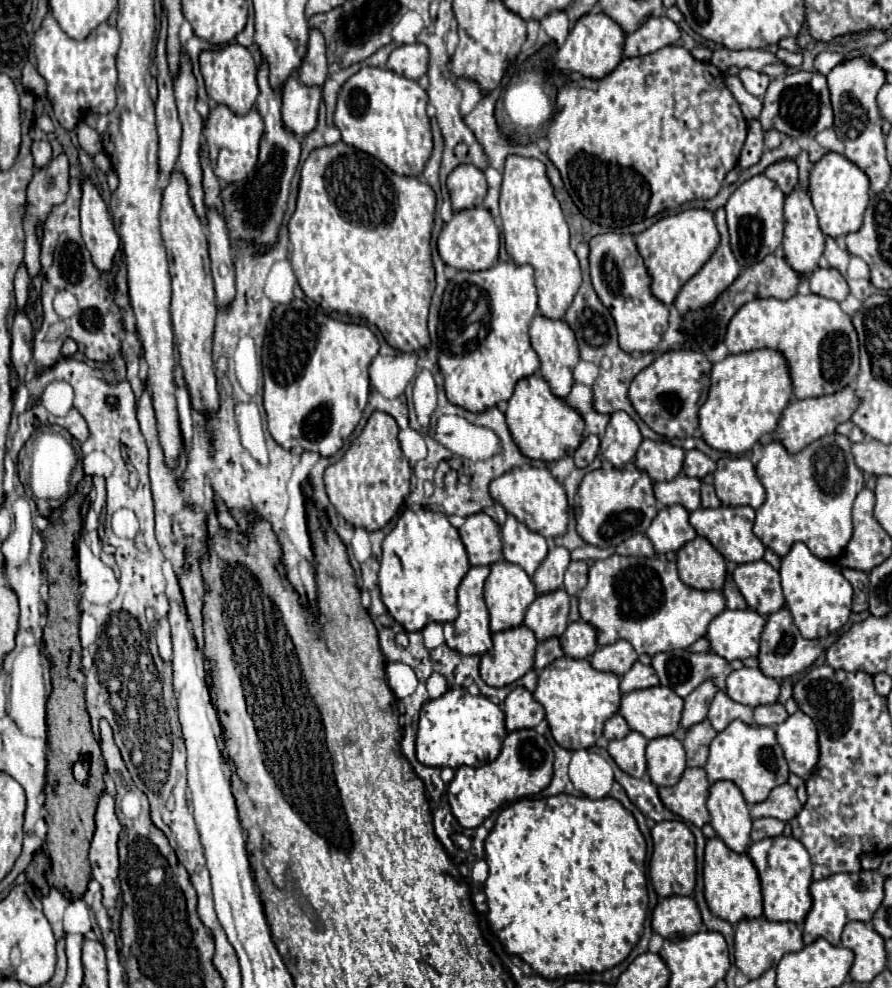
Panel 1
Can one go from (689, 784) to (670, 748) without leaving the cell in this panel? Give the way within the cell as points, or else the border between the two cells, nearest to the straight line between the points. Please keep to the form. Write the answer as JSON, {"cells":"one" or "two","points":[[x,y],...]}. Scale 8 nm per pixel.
{"cells":"two","points":[[658,788],[675,786],[681,779],[681,776],[683,776],[686,767]]}

